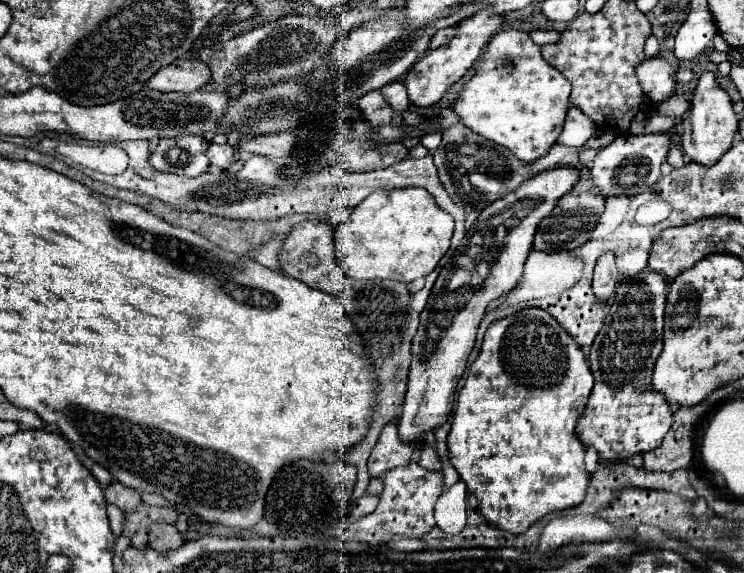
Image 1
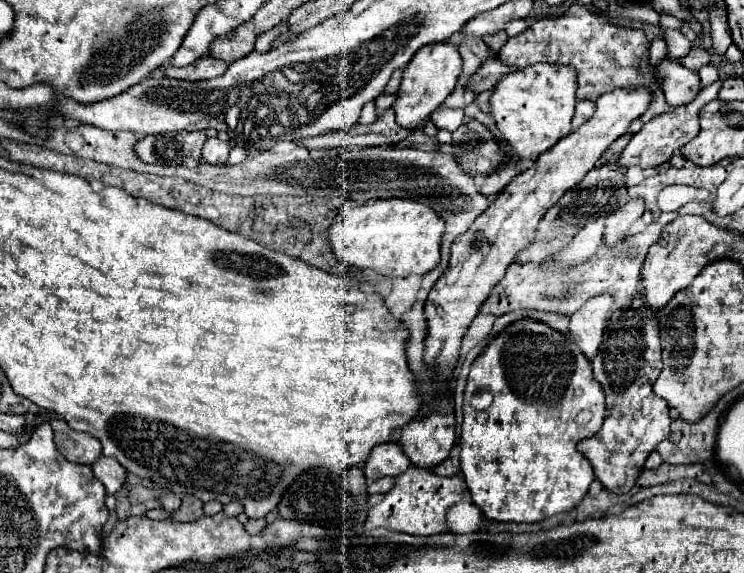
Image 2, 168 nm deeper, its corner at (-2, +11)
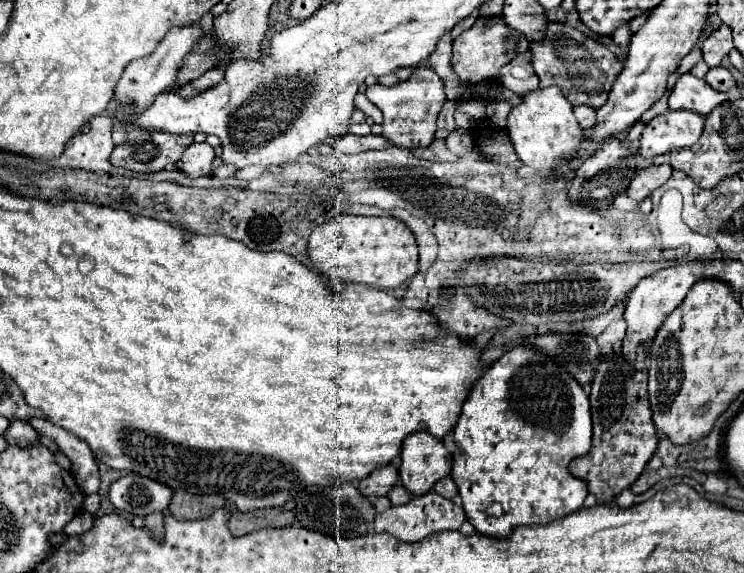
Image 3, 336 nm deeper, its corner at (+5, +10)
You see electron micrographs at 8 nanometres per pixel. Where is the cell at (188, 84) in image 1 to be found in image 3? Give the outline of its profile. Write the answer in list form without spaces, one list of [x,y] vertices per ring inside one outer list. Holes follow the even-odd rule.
[[[212,67],[202,77],[198,77],[196,81],[190,81],[188,85],[182,85],[176,93],[180,93],[182,97],[192,97],[196,93],[202,93],[204,89],[210,89],[212,85],[220,83],[222,79],[224,79],[224,69],[222,67]]]

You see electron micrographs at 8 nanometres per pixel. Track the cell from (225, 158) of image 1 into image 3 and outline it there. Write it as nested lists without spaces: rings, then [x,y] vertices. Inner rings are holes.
[[[192,143],[184,151],[184,157],[178,161],[178,169],[182,169],[190,177],[210,175],[214,157],[214,149],[208,143]]]

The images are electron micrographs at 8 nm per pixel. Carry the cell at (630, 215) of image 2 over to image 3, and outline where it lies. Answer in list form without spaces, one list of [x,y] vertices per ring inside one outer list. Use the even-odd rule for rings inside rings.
[[[668,163],[664,165],[648,165],[640,169],[628,187],[628,197],[632,197],[636,203],[642,203],[654,189],[664,185],[672,175],[672,167]]]

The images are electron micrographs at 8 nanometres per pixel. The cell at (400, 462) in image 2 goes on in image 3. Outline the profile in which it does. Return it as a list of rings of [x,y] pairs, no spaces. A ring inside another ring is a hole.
[[[388,463],[388,465],[380,465],[368,477],[364,477],[358,483],[358,489],[366,497],[378,497],[378,495],[388,495],[388,491],[396,483],[398,483],[398,469],[394,463]]]

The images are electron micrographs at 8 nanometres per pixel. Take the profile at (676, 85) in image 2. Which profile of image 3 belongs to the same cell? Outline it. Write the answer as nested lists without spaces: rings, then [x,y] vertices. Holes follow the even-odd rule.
[[[690,73],[678,75],[670,95],[668,109],[686,109],[700,115],[708,115],[718,103],[726,101],[724,93],[714,91],[704,79],[696,79]]]

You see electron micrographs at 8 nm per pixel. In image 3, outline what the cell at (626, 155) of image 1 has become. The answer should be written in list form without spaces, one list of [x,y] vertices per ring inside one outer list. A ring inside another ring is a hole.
[[[668,111],[646,123],[640,137],[642,159],[654,159],[656,155],[684,149],[700,139],[704,129],[704,117],[692,111]]]

